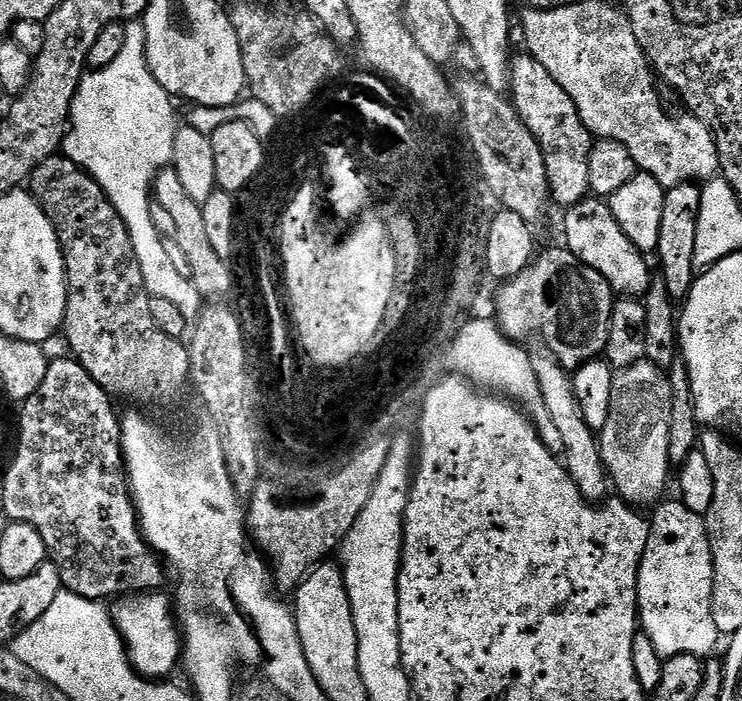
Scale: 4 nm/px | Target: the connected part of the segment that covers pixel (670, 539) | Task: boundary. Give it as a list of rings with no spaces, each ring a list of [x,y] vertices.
[[[673,498],[673,500],[668,500],[665,504],[657,503],[655,505],[656,513],[650,516],[651,528],[649,530],[649,542],[643,545],[642,551],[644,553],[640,556],[640,573],[634,576],[636,582],[636,606],[638,609],[638,624],[644,632],[648,635],[648,640],[652,645],[650,645],[651,651],[655,653],[657,657],[669,658],[676,656],[680,653],[697,653],[705,654],[716,644],[716,636],[718,637],[718,629],[714,618],[712,617],[712,547],[708,541],[708,531],[704,525],[704,516],[699,512],[690,510],[685,504],[683,504],[679,499]]]

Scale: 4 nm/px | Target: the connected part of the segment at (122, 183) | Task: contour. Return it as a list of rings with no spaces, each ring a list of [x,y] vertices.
[[[133,23],[127,29],[125,44],[116,57],[92,71],[96,72],[89,71],[85,75],[72,100],[70,127],[62,145],[63,155],[100,184],[124,219],[140,263],[145,291],[166,298],[185,314],[199,313],[202,308],[200,292],[183,271],[180,273],[176,269],[171,254],[164,249],[166,244],[154,219],[154,204],[150,199],[156,173],[173,163],[178,126],[172,113],[173,97],[157,82],[156,73],[148,69],[143,23]]]

